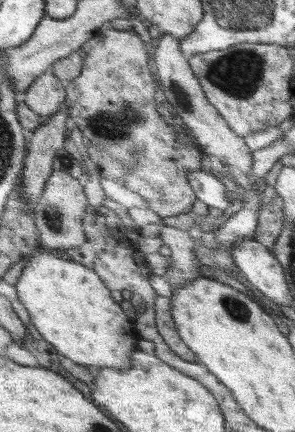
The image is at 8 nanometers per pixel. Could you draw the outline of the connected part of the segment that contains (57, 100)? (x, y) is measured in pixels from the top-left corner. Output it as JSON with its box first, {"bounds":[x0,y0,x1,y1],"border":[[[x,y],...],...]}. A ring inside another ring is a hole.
{"bounds":[23,68,66,117],"border":[[[47,68],[23,93],[32,112],[48,117],[61,109],[66,98],[64,83]]]}

